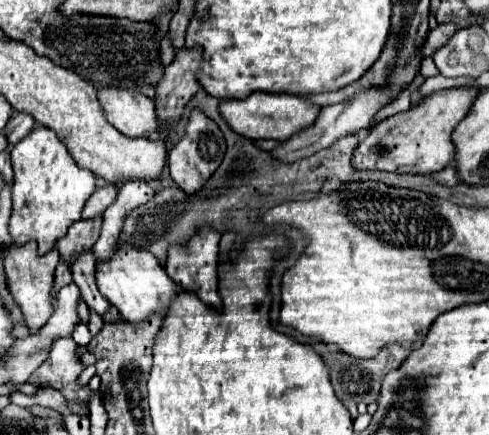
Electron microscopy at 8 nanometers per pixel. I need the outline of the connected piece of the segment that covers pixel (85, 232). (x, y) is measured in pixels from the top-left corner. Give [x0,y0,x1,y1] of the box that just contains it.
[55,215,101,265]

